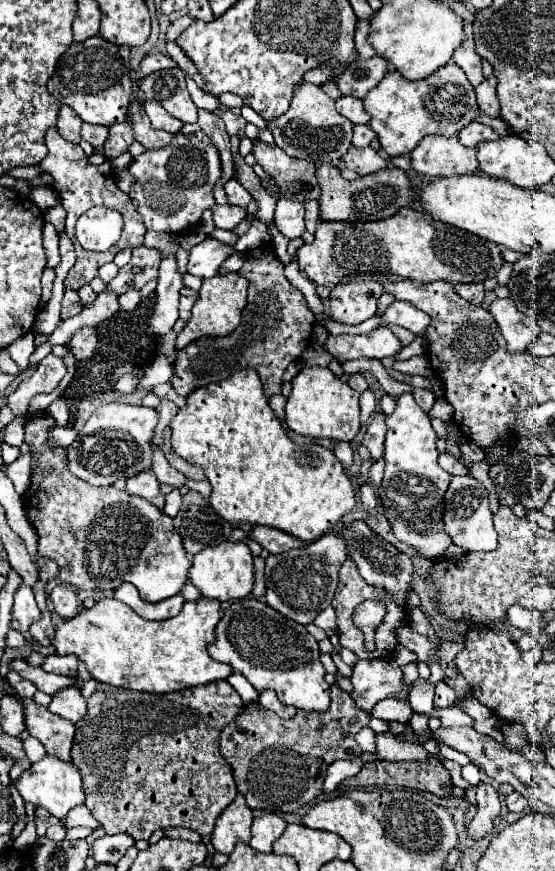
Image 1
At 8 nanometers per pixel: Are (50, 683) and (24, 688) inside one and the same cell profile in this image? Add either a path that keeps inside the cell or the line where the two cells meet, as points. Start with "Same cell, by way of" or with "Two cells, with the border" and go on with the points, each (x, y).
Two cells, with the border (9, 670), (19, 673), (22, 676), (22, 679), (27, 679), (28, 681), (30, 681), (30, 683), (33, 683), (36, 686), (37, 690)

